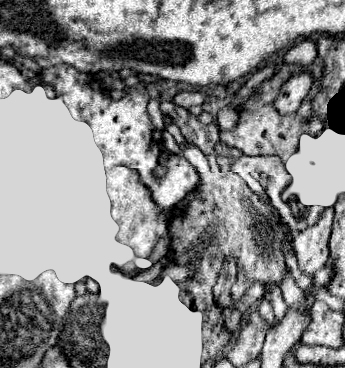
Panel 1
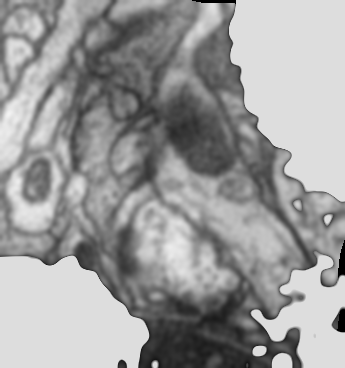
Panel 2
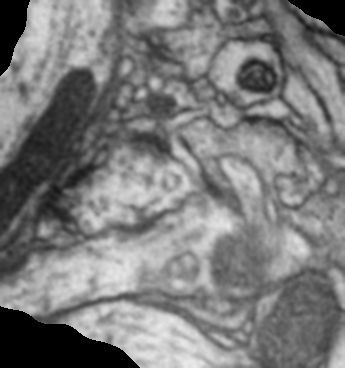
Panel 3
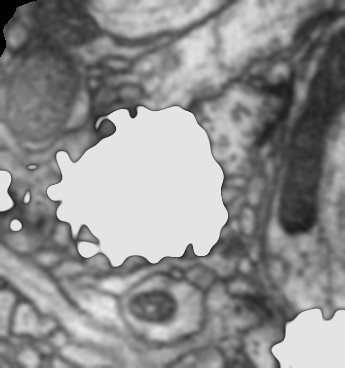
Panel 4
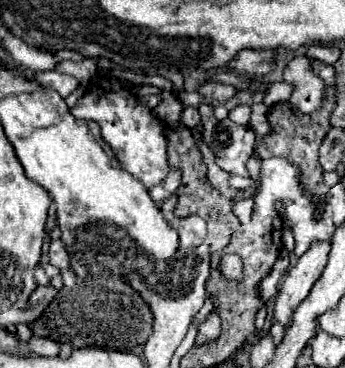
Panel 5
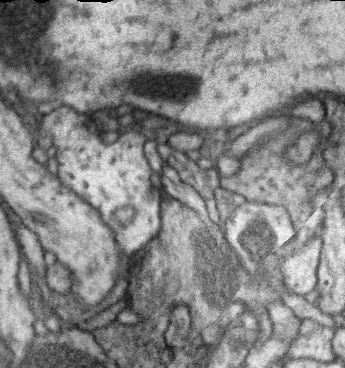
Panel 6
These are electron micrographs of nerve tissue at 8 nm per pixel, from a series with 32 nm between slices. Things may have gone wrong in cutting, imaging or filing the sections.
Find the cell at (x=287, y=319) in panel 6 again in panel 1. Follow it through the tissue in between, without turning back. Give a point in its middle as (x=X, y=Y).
(x=290, y=294)

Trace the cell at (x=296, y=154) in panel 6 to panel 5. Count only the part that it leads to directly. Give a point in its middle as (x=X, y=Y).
(x=308, y=94)

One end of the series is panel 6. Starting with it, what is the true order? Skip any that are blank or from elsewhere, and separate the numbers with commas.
6, 1, 4, 3, 2, 5

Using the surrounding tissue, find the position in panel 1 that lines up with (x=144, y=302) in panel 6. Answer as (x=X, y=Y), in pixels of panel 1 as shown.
(x=190, y=255)

